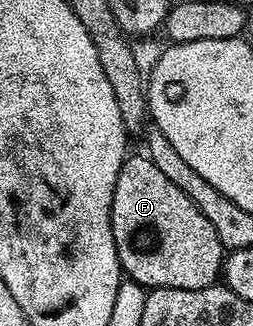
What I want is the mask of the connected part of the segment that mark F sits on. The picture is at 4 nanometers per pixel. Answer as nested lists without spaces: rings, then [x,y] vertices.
[[[143,153],[136,154],[133,158],[131,155],[124,159],[122,168],[118,172],[118,180],[114,184],[114,200],[112,201],[112,211],[110,212],[110,224],[114,232],[114,248],[118,252],[121,271],[138,285],[145,288],[165,286],[166,288],[190,288],[191,290],[217,285],[226,257],[222,240],[218,240],[218,232],[214,232],[214,227],[210,225],[210,220],[206,220],[206,216],[202,216],[202,212],[198,212],[198,208],[194,208],[194,200],[190,200],[190,196],[186,196],[186,192],[182,192],[182,188],[177,188],[176,185],[170,184],[168,177]]]

